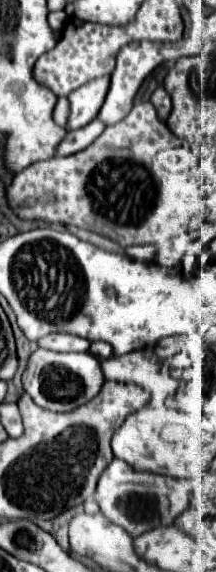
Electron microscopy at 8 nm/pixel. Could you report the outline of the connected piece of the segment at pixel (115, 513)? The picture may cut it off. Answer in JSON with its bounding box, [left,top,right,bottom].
[95,459,191,537]

